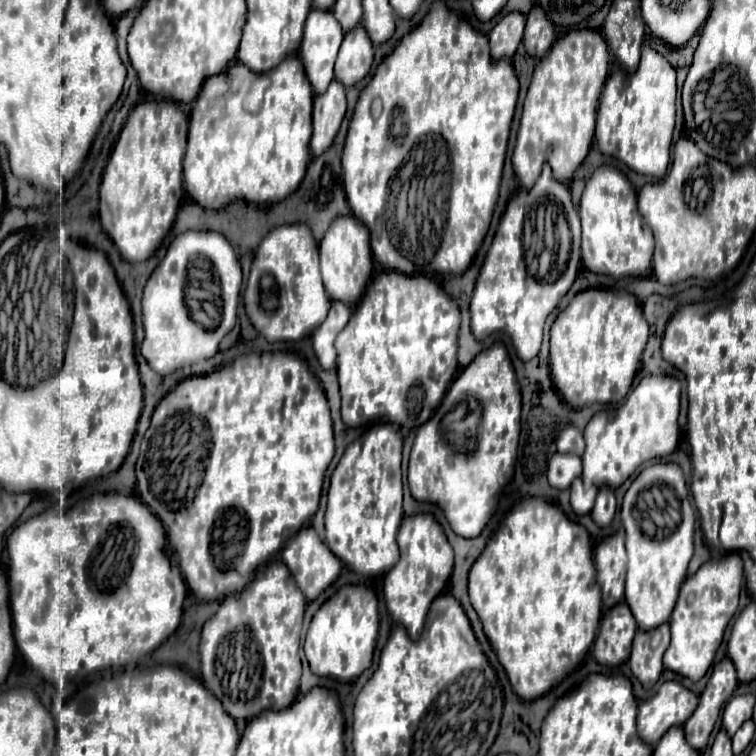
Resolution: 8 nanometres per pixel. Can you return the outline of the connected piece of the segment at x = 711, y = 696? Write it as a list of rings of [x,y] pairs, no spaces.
[[[729,658],[721,660],[707,682],[707,688],[699,696],[699,706],[685,722],[685,738],[695,750],[703,750],[709,742],[709,736],[715,728],[721,708],[731,698],[733,690],[737,688],[737,670]]]

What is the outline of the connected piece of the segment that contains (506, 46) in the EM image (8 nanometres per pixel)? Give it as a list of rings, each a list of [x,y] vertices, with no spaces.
[[[509,12],[505,18],[497,22],[497,26],[489,34],[493,62],[501,58],[513,58],[523,38],[523,28],[525,28],[525,16],[519,12]]]

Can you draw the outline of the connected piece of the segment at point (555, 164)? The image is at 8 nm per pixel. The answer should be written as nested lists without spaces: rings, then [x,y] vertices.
[[[573,30],[573,32],[565,34],[561,40],[557,40],[553,44],[553,48],[549,50],[549,54],[539,60],[539,64],[533,72],[531,84],[529,84],[529,92],[527,92],[523,116],[521,116],[521,126],[517,132],[517,144],[515,144],[515,152],[511,158],[513,172],[525,190],[531,190],[531,186],[539,178],[545,162],[551,166],[553,180],[567,184],[573,178],[575,170],[585,160],[585,156],[591,148],[591,142],[593,142],[593,134],[595,134],[595,114],[597,114],[599,96],[601,96],[603,84],[609,76],[609,58],[611,58],[609,48],[605,46],[605,40],[599,32]]]

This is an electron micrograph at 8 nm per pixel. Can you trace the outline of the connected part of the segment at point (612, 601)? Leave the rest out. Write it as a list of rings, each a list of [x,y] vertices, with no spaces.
[[[617,532],[615,536],[601,542],[595,550],[595,570],[597,582],[603,594],[605,610],[623,602],[623,586],[625,586],[625,532]]]

